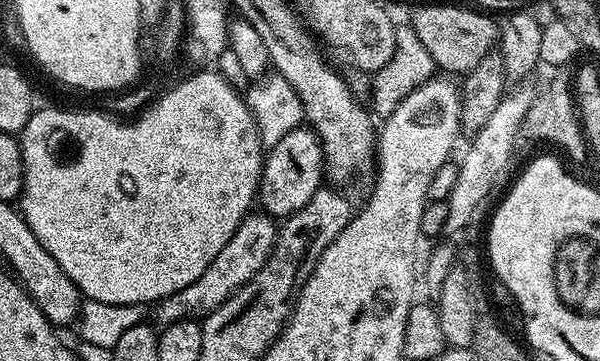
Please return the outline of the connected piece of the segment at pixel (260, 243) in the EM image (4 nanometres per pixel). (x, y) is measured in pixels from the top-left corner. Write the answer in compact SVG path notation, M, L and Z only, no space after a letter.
M250 212L239 224L235 236L223 244L219 256L207 264L207 272L195 280L195 284L187 284L179 292L161 299L156 303L157 318L162 327L170 326L172 322L181 322L184 318L194 320L204 319L206 314L215 312L219 304L223 304L236 290L243 288L243 284L251 281L265 266L265 262L271 256L273 246L277 243L279 226L274 219L264 212Z

